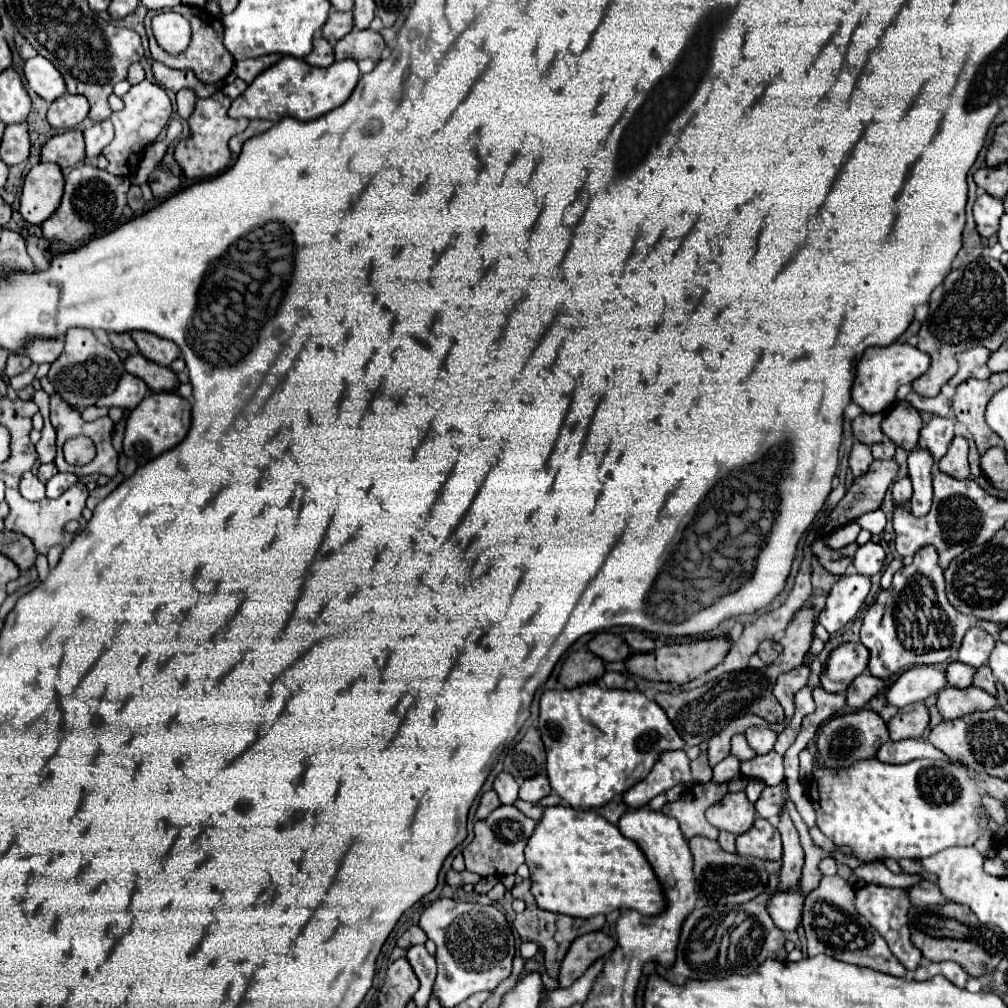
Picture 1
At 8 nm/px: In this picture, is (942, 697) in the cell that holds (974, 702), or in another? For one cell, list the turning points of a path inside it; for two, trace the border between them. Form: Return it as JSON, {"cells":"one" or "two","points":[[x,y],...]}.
{"cells":"one","points":[[952,706]]}

